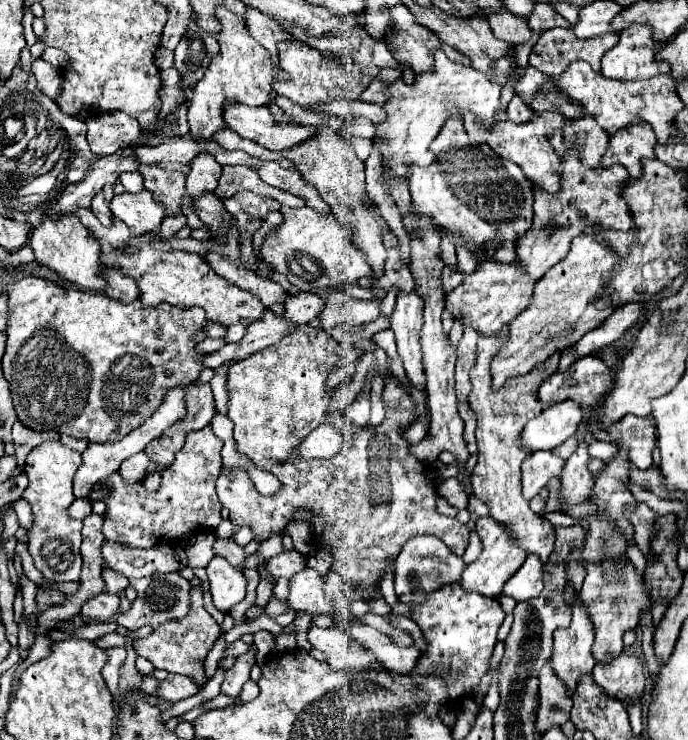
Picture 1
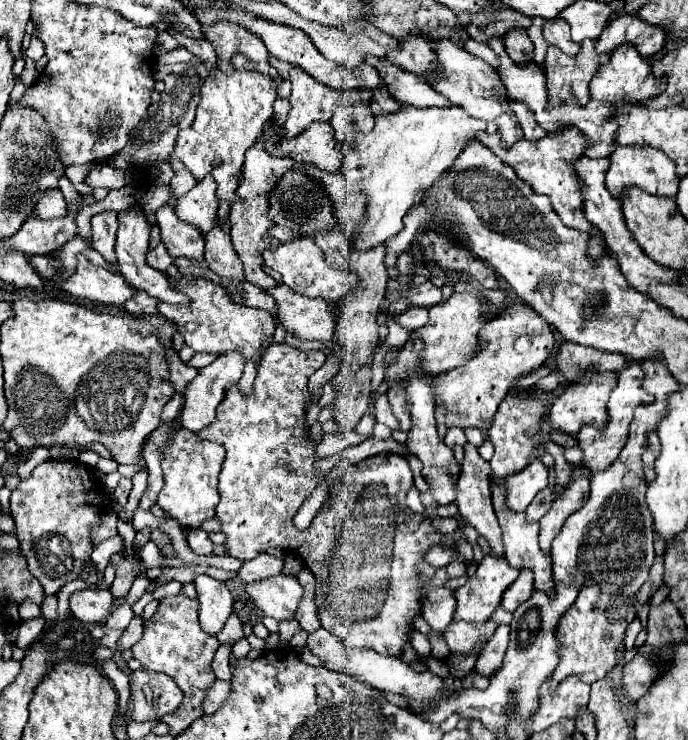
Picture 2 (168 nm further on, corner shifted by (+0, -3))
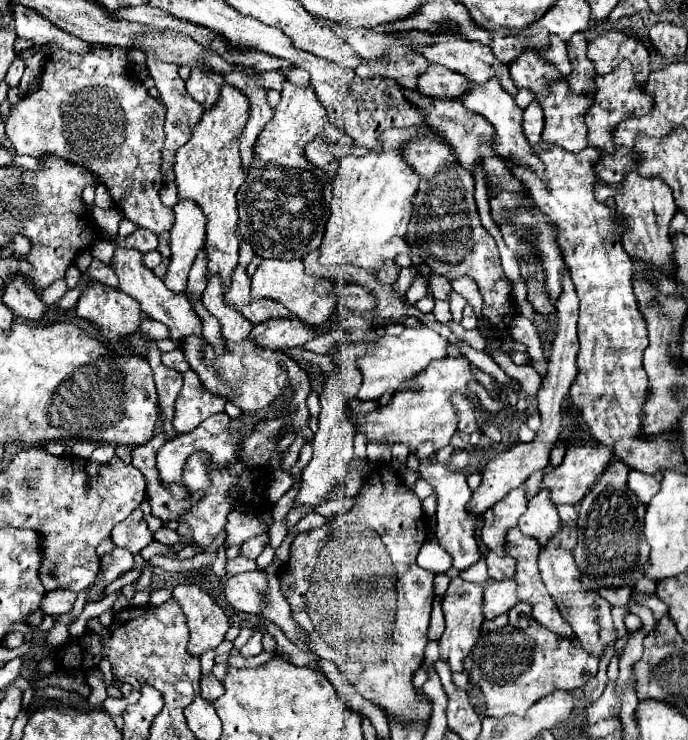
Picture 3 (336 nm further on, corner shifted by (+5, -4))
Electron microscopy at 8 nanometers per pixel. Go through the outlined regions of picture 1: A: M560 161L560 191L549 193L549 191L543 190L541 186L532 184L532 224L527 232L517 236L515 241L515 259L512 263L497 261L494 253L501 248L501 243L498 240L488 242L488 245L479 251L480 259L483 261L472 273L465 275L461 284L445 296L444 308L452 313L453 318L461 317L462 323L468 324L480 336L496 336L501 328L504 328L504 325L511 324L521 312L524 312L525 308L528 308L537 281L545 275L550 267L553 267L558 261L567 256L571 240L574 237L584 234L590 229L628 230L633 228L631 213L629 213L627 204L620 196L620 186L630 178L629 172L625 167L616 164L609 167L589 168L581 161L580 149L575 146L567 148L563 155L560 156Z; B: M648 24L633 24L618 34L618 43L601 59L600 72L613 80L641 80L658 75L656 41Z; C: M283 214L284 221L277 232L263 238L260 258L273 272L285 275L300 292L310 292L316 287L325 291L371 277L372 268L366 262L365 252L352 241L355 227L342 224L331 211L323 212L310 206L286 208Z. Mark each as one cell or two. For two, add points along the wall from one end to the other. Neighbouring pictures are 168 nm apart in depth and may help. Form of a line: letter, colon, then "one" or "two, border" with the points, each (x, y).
A: one
B: one
C: one

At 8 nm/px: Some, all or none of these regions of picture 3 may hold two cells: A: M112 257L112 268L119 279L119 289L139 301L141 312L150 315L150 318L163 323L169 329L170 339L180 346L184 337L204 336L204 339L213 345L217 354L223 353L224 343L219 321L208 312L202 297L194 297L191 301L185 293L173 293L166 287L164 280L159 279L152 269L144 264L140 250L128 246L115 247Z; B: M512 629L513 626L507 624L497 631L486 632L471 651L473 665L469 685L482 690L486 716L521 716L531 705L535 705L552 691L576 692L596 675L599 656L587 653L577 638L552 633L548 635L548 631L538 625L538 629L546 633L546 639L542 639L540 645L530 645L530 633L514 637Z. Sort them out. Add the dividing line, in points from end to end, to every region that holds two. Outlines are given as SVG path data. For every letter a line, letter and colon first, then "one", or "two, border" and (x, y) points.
A: two, border (191, 301), (191, 306), (201, 321), (202, 335)
B: one

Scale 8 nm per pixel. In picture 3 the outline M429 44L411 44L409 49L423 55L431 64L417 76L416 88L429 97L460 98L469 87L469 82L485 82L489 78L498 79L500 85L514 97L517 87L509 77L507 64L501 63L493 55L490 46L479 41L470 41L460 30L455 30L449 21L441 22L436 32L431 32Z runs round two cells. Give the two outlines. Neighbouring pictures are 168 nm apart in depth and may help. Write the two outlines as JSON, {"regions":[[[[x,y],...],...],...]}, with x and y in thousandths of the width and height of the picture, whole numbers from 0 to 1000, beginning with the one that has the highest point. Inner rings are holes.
{"regions":[[[[653,28],[641,30],[634,43],[626,43],[626,57],[624,59],[597,59],[594,66],[615,74],[622,84],[634,89],[645,89],[647,93],[656,93],[679,104],[682,111],[705,111],[711,105],[724,107],[727,115],[747,131],[751,126],[751,118],[740,104],[737,86],[728,85],[717,74],[712,62],[702,61],[696,55],[683,55],[673,49],[669,41],[661,41]]],[[[625,86],[606,103],[605,119],[624,131],[669,132],[682,118],[682,108],[645,89]]]]}

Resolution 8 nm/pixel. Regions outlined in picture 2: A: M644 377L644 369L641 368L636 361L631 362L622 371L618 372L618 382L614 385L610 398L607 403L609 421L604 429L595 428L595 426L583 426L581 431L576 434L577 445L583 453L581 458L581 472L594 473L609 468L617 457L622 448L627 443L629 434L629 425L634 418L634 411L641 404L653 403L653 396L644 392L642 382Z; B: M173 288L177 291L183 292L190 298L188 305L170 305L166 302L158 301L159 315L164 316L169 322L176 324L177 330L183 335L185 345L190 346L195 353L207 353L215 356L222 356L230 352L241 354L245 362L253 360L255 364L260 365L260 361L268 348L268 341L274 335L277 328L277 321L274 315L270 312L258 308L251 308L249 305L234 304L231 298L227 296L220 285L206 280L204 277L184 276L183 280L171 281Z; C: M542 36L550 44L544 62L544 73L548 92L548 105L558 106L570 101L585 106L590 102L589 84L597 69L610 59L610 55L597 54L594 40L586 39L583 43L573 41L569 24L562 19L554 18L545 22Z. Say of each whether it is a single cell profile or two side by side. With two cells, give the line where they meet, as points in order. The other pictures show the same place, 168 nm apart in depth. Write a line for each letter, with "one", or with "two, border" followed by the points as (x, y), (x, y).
A: one
B: one
C: two, border (581, 43), (580, 49), (575, 55), (569, 55), (556, 45), (550, 45)

